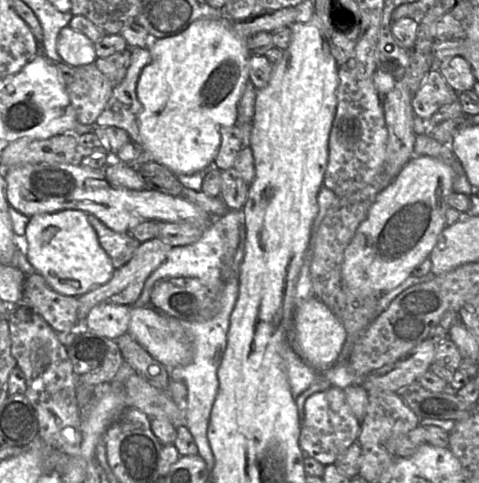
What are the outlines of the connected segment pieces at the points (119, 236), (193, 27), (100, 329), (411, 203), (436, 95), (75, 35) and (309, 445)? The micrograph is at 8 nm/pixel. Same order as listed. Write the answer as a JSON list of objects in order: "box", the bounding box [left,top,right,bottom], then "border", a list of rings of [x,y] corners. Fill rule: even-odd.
[{"box":[87,214,141,268],"border":[[[91,214],[87,216],[97,233],[100,245],[110,257],[114,268],[121,268],[134,256],[141,243],[130,233],[116,232],[108,228],[96,216]]]},{"box":[137,18,251,174],"border":[[[228,18],[211,20],[200,19],[194,21],[181,33],[166,38],[152,38],[147,47],[151,54],[150,64],[143,70],[137,84],[137,97],[140,102],[139,112],[139,132],[141,136],[141,146],[144,151],[149,152],[154,161],[165,166],[173,174],[194,174],[213,166],[214,159],[218,153],[221,143],[222,130],[237,124],[238,103],[244,93],[249,80],[249,60],[251,55],[247,42],[249,38],[241,37],[234,29],[234,22]]]},{"box":[85,303,131,340],"border":[[[111,303],[95,305],[85,319],[88,331],[115,340],[128,332],[131,306]]]},{"box":[341,156,454,297],"border":[[[414,156],[392,183],[382,190],[371,205],[366,219],[359,225],[344,251],[341,279],[344,288],[356,297],[388,293],[403,281],[429,255],[446,224],[446,199],[454,191],[454,170],[443,161],[430,156]]]},{"box":[412,69,458,120],"border":[[[431,69],[412,97],[414,115],[423,120],[430,120],[442,106],[458,101],[458,95],[438,70]]]},{"box":[57,26,97,67],"border":[[[70,26],[62,28],[57,37],[57,51],[72,67],[94,63],[97,59],[94,43]]]},{"box":[299,387,360,466],"border":[[[330,387],[306,399],[299,437],[299,446],[305,456],[324,466],[334,464],[338,457],[357,441],[359,432],[360,421],[353,414],[343,389]]]}]

